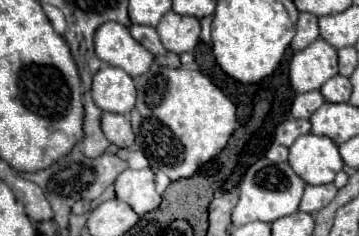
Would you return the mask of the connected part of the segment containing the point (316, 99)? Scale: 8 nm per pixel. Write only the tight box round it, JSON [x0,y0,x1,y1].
[291,90,325,118]

